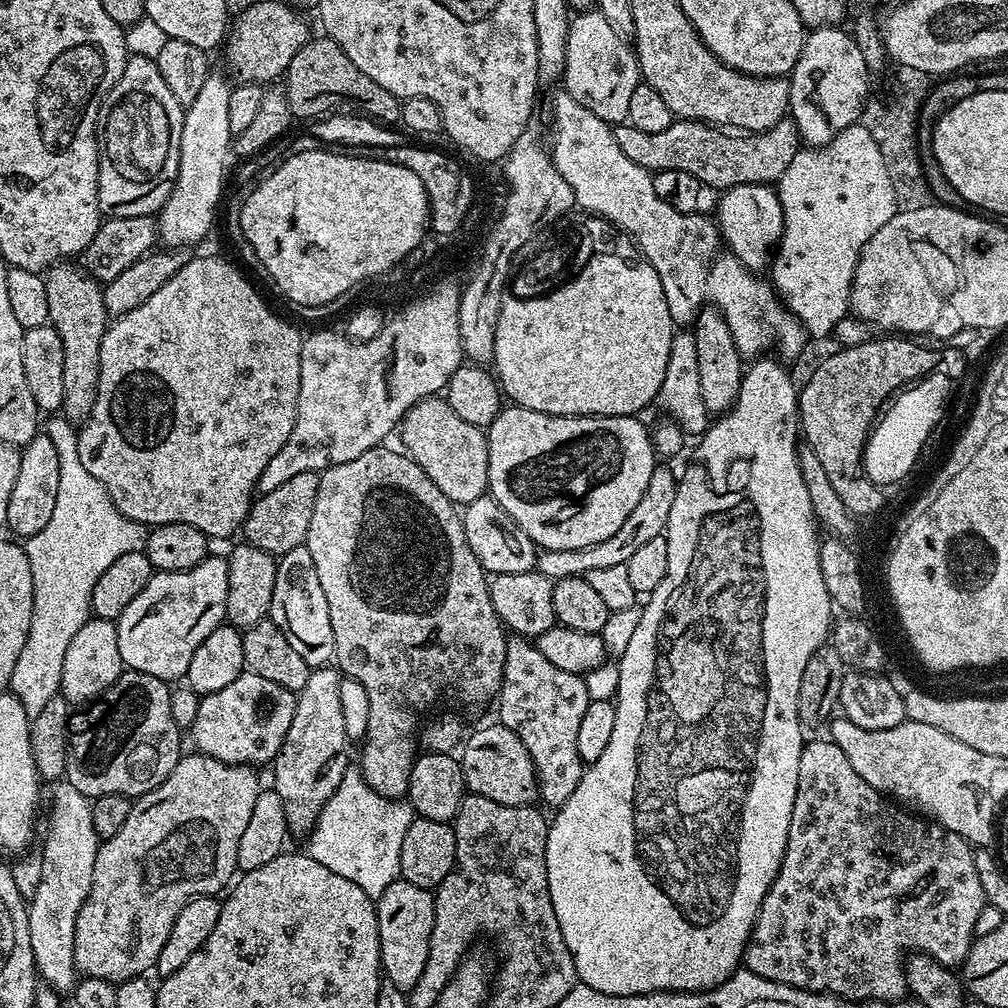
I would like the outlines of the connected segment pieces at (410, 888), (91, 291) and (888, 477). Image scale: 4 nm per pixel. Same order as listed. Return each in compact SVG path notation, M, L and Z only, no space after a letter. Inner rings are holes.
M403 878L390 882L375 901L382 976L394 982L394 986L405 994L412 989L414 982L418 982L418 978L422 978L422 970L426 967L430 934L434 930L435 905L436 897L429 889L414 886L414 882L406 882Z
M72 262L53 264L46 273L46 303L50 305L48 324L62 338L62 416L83 425L92 415L98 390L102 338L110 323L110 313L104 308L104 289L101 281L92 279Z
M937 370L905 387L891 401L869 433L863 452L864 473L875 485L887 488L902 481L911 472L926 440L946 412L953 390L953 381L943 371Z

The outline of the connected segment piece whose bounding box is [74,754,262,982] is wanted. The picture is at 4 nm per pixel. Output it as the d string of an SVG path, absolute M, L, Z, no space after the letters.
M203 754L191 755L181 755L180 760L174 766L174 770L170 770L166 782L162 782L145 796L139 797L133 803L130 818L126 818L122 830L118 830L118 834L114 834L114 838L101 843L98 854L94 858L94 878L90 882L90 894L86 898L82 910L78 910L78 922L74 926L74 962L77 973L81 977L93 976L94 978L106 978L113 982L119 982L135 980L148 974L144 972L151 973L156 967L158 954L162 954L162 946L166 946L166 938L170 938L170 930L174 927L174 918L178 918L182 906L186 906L199 896L216 896L220 894L220 891L223 893L229 887L233 877L237 875L238 842L246 830L251 812L254 811L254 801L258 799L258 794L262 791L262 784L256 777L257 769L246 764L227 764L218 758L210 758Z

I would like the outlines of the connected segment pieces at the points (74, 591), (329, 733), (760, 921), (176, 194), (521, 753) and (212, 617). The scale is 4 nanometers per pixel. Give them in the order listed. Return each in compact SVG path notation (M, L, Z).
M79 462L61 463L58 470L58 499L54 515L38 534L27 537L22 547L30 562L34 582L32 621L26 634L26 646L14 662L10 691L22 702L29 717L37 716L46 702L60 692L62 662L74 634L92 616L94 586L122 554L143 549L145 525L122 515L98 478L86 474Z
M332 666L317 667L310 678L306 678L306 686L296 693L294 718L290 721L290 730L286 730L286 738L274 761L274 790L278 798L282 798L288 831L293 837L303 837L311 832L326 802L334 790L338 790L350 766L350 741L342 719L342 701L338 695L341 679L341 673Z
M830 738L809 739L802 750L802 758L798 758L798 790L794 794L794 814L790 814L790 834L786 838L784 857L766 898L760 904L748 944L744 947L742 964L747 971L770 982L801 988L807 992L827 992L828 995L838 996L842 1000L899 1002L905 999L909 991L908 979L905 976L906 953L911 950L916 954L932 956L938 963L945 964L950 969L963 965L976 936L978 914L982 914L985 903L982 882L978 882L974 848L968 841L946 830L941 824L929 822L905 810L883 792L870 786L870 782L861 778L854 771L854 766L846 762L846 754L842 754L842 750L838 750L838 746Z
M209 74L206 78L206 82L202 82L202 90L198 93L198 98L194 98L194 102L190 102L190 106L184 110L184 125L182 126L182 146L180 147L180 161L178 162L178 174L176 175L176 182L172 185L172 193L170 194L170 198L165 202L162 207L160 207L158 213L158 240L161 245L167 246L169 249L172 250L188 250L191 249L191 244L196 244L199 242L200 239L203 238L204 235L207 234L208 231L212 228L212 223L216 220L216 207L221 207L222 201L220 202L220 195L224 192L224 167L228 164L228 152L230 156L230 149L233 147L234 144L234 134L230 130L230 94L232 93L233 85L231 83L228 84L229 77L227 75L224 76L216 76L216 74Z
M493 722L474 731L463 741L459 755L465 789L506 806L531 807L539 801L536 767L522 740L504 724Z
M209 554L198 566L181 572L153 571L150 582L142 586L142 594L122 610L120 619L115 621L118 630L118 654L122 654L125 669L154 674L154 678L165 682L180 682L188 675L190 658L194 650L228 615L228 561L223 555Z

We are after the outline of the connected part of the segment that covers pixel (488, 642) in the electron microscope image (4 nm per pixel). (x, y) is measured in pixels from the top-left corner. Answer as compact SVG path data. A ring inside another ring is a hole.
M381 446L366 450L366 454L358 454L358 458L350 458L350 462L332 464L320 473L318 482L318 498L314 498L314 514L310 517L310 530L306 546L310 550L310 558L314 558L314 570L318 570L318 582L322 582L322 590L326 594L326 606L330 606L330 626L334 626L334 646L336 647L335 663L344 676L362 682L370 701L370 723L366 726L366 734L362 741L364 749L360 752L358 770L364 775L366 783L378 794L390 800L398 800L408 795L410 770L418 755L418 740L412 737L412 731L421 727L420 719L443 698L444 692L452 688L452 696L464 704L484 704L495 697L504 680L504 663L509 637L500 623L498 614L490 602L488 593L489 577L484 567L474 558L474 550L470 550L470 542L466 542L464 522L457 505L430 482L426 470L412 461L412 457L403 451Z

